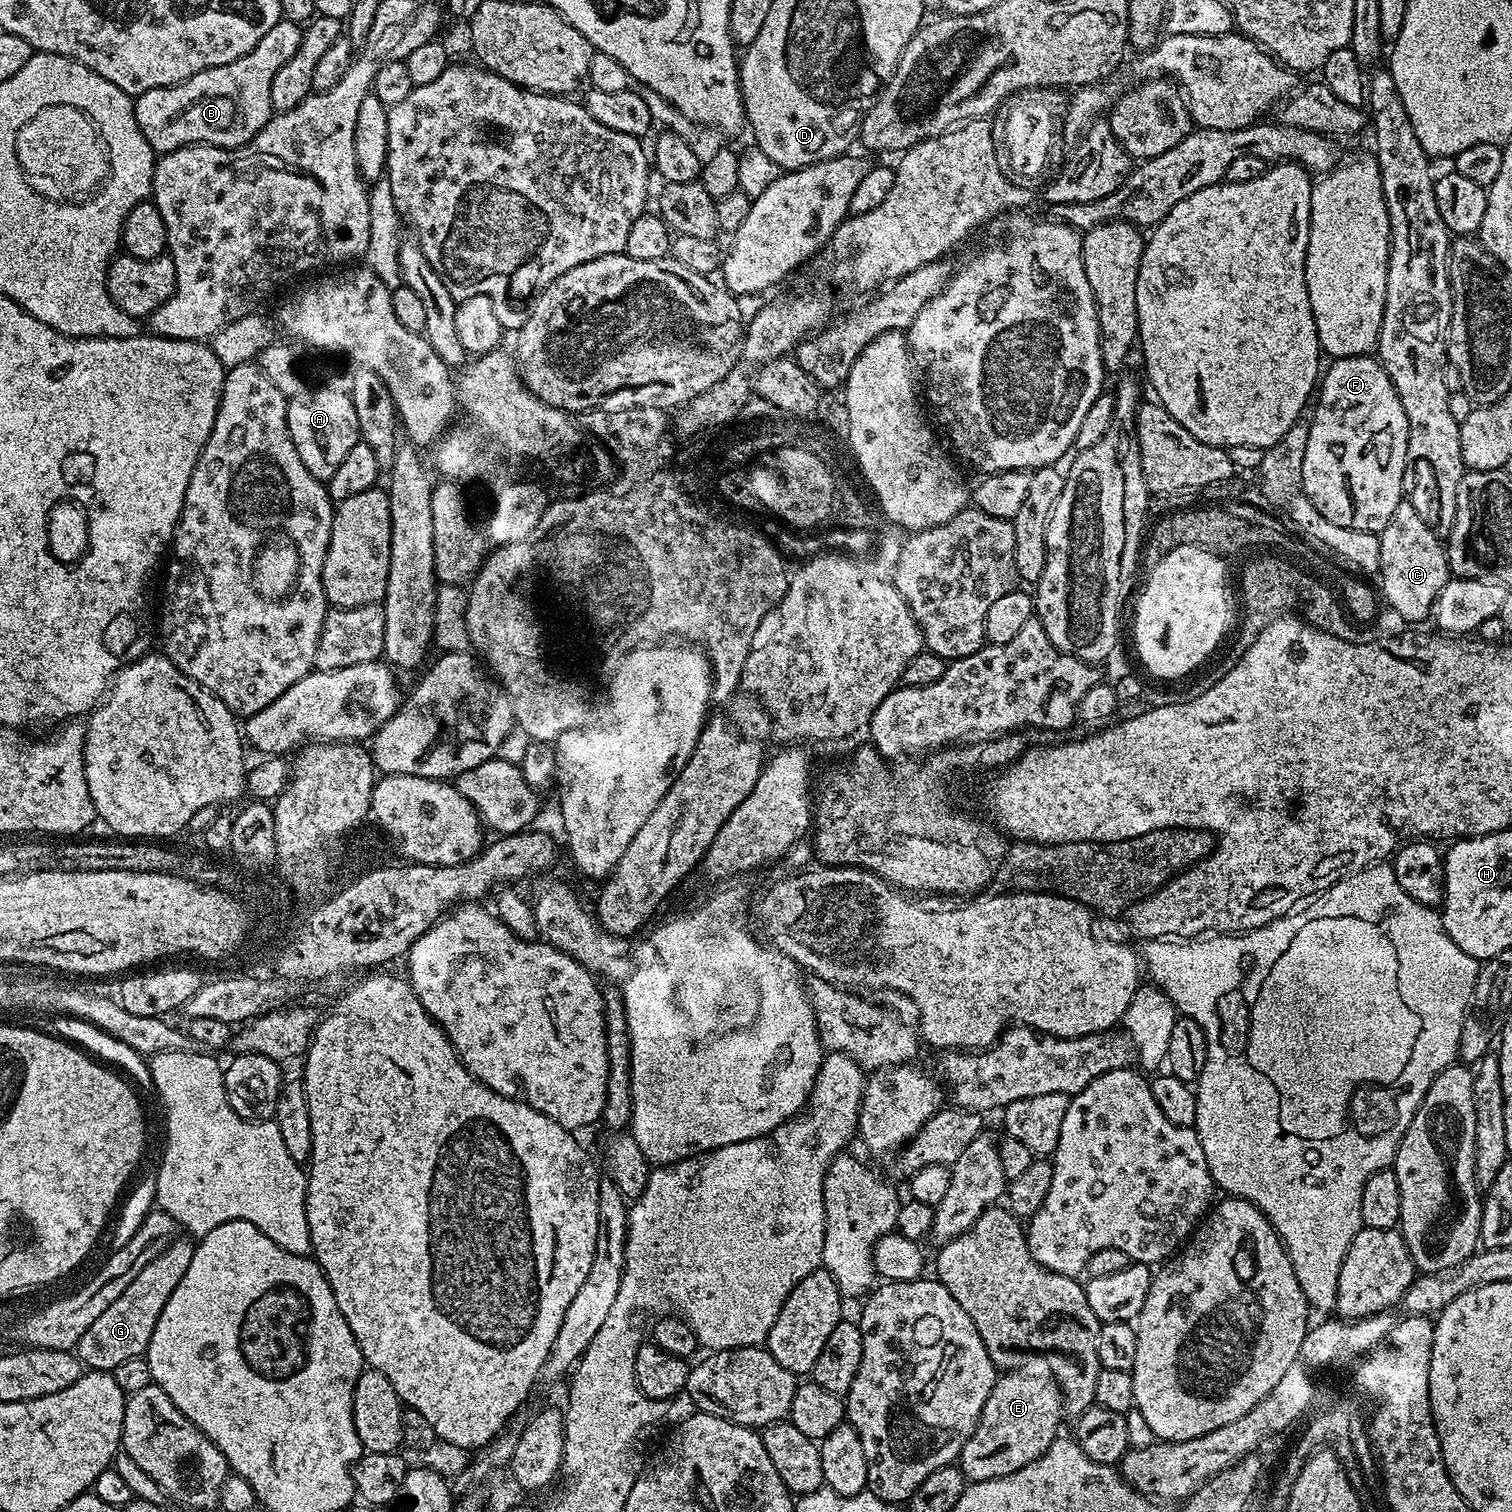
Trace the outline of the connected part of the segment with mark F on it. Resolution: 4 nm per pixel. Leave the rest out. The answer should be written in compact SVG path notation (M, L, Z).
M1375 355L1342 356L1331 363L1318 384L1310 442L1306 442L1306 462L1302 462L1302 492L1310 498L1310 502L1314 502L1314 506L1318 506L1318 511L1325 518L1330 518L1330 522L1335 522L1337 526L1378 534L1386 522L1390 522L1390 514L1394 514L1405 495L1404 471L1410 467L1406 410L1402 410L1394 382L1390 382Z

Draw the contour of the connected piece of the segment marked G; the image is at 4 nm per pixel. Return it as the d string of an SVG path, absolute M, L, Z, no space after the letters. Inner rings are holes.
M191 1239L188 1240L173 1240L169 1248L162 1250L162 1254L150 1261L142 1274L138 1274L138 1278L134 1278L134 1282L130 1282L130 1286L122 1290L121 1296L107 1310L102 1310L94 1326L90 1326L86 1334L82 1334L74 1351L85 1369L111 1372L121 1362L147 1353L154 1326L158 1326L158 1318L162 1318L162 1310L166 1310L170 1294L174 1294L178 1282L182 1282L182 1277L186 1275L190 1258L194 1258L194 1244Z

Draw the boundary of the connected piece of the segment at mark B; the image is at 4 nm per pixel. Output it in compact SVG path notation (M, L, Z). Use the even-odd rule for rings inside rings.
M281 18L277 24L270 26L270 30L266 30L266 34L262 34L258 46L254 46L254 50L250 50L242 58L217 68L203 68L201 72L186 78L180 84L146 90L141 96L135 97L136 121L146 142L150 142L152 151L163 154L185 148L187 144L213 144L215 148L241 148L244 144L252 143L253 138L263 130L266 122L274 115L270 102L270 82L274 82L274 74L278 74L278 69L285 62L290 62L294 50L298 50L301 31L301 25Z

